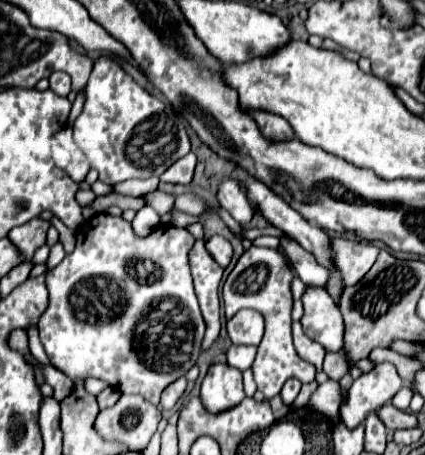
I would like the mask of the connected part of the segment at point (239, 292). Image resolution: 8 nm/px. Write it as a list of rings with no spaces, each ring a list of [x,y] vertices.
[[[251,245],[237,261],[233,271],[229,273],[225,285],[223,285],[223,299],[225,299],[225,315],[231,319],[239,309],[255,309],[265,317],[265,335],[259,343],[257,359],[253,363],[253,375],[259,391],[265,395],[265,399],[271,399],[277,395],[283,387],[283,383],[289,377],[297,377],[303,383],[309,383],[315,379],[315,365],[309,361],[303,361],[291,339],[291,307],[293,297],[289,289],[289,281],[293,279],[293,271],[287,265],[287,259],[281,251],[267,249],[267,247],[255,247]]]

